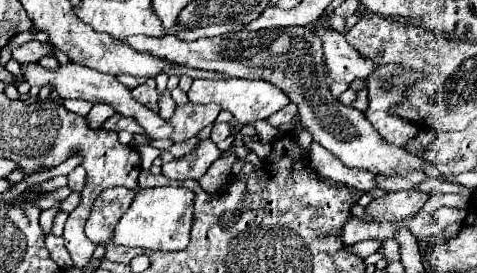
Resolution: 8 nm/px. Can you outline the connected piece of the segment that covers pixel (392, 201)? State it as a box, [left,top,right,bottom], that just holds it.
[366,191,430,223]

